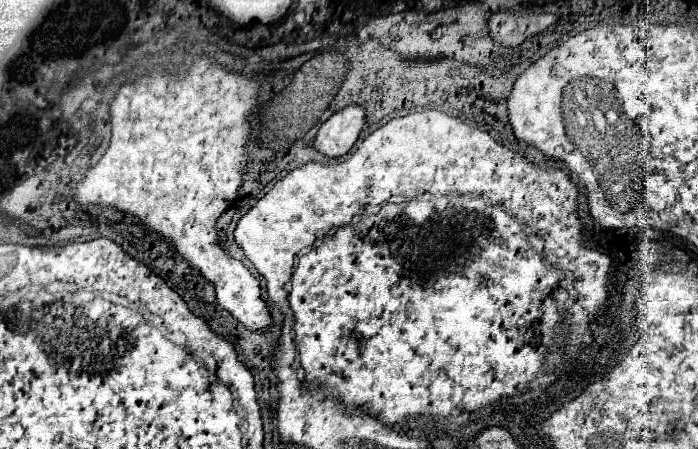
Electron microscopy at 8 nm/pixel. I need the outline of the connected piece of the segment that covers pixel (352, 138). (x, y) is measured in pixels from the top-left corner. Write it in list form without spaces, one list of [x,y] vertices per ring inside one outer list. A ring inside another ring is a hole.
[[[358,104],[346,106],[332,114],[318,130],[314,148],[330,158],[338,158],[350,152],[360,132],[366,126],[366,110]]]

